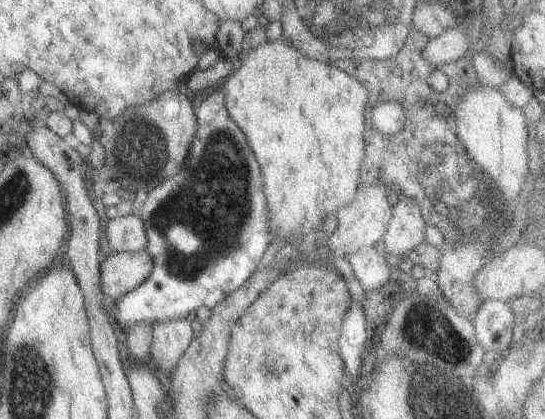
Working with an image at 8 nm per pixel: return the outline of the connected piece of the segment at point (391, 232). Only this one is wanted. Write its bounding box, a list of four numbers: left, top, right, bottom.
[379,198,425,256]

